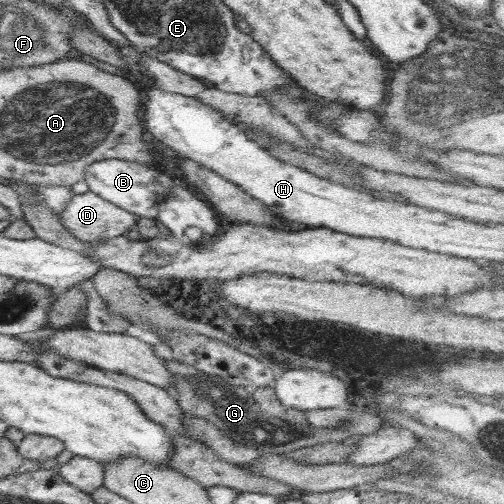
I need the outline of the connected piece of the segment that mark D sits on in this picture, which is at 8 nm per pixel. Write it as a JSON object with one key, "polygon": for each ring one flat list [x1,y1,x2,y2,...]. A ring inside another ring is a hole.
{"polygon":[[88,190,84,194,75,194,70,197,70,202,66,203,66,209,62,211,61,223,80,242,94,244,98,240,108,240,120,235,126,236,132,228,135,228,136,219,138,217,135,214,114,206,106,199,100,198,98,194]]}

